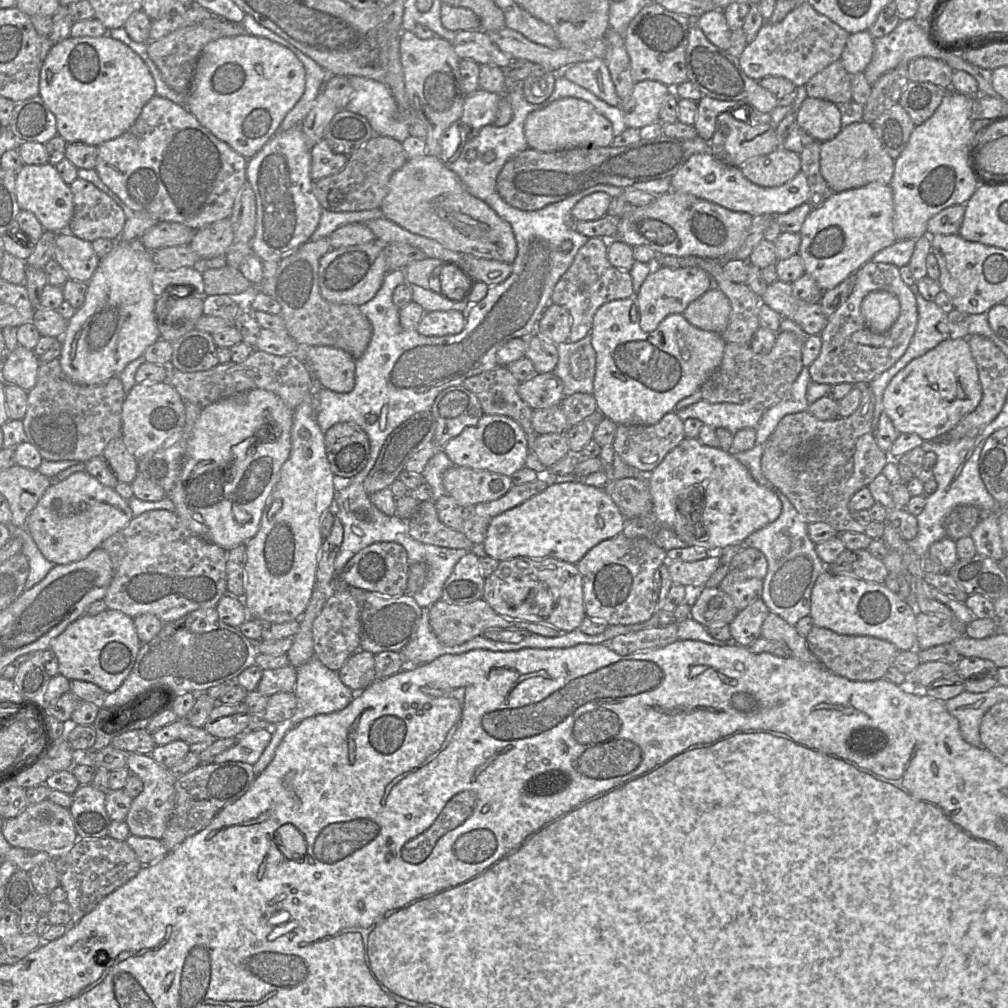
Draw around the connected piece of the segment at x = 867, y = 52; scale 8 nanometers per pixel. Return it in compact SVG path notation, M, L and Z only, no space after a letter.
M868 31L850 34L841 54L841 62L850 75L863 73L874 51L874 38Z

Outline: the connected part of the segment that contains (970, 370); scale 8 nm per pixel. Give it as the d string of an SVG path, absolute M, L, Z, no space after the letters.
M948 338L909 362L891 379L883 394L883 409L900 434L917 434L931 441L953 429L981 399L982 387L968 340Z

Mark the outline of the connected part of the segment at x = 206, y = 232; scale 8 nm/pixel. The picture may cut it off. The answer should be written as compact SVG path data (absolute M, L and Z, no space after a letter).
M230 218L218 220L199 230L195 230L189 243L200 259L224 255L234 238Z

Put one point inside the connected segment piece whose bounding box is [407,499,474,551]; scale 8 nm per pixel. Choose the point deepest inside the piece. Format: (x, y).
(424, 526)

